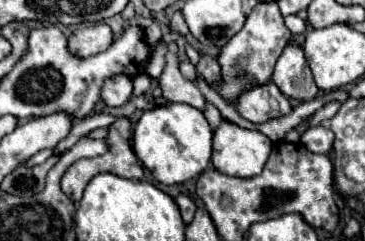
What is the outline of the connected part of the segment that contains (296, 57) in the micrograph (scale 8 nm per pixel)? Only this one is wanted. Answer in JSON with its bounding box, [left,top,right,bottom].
[273,45,319,101]

